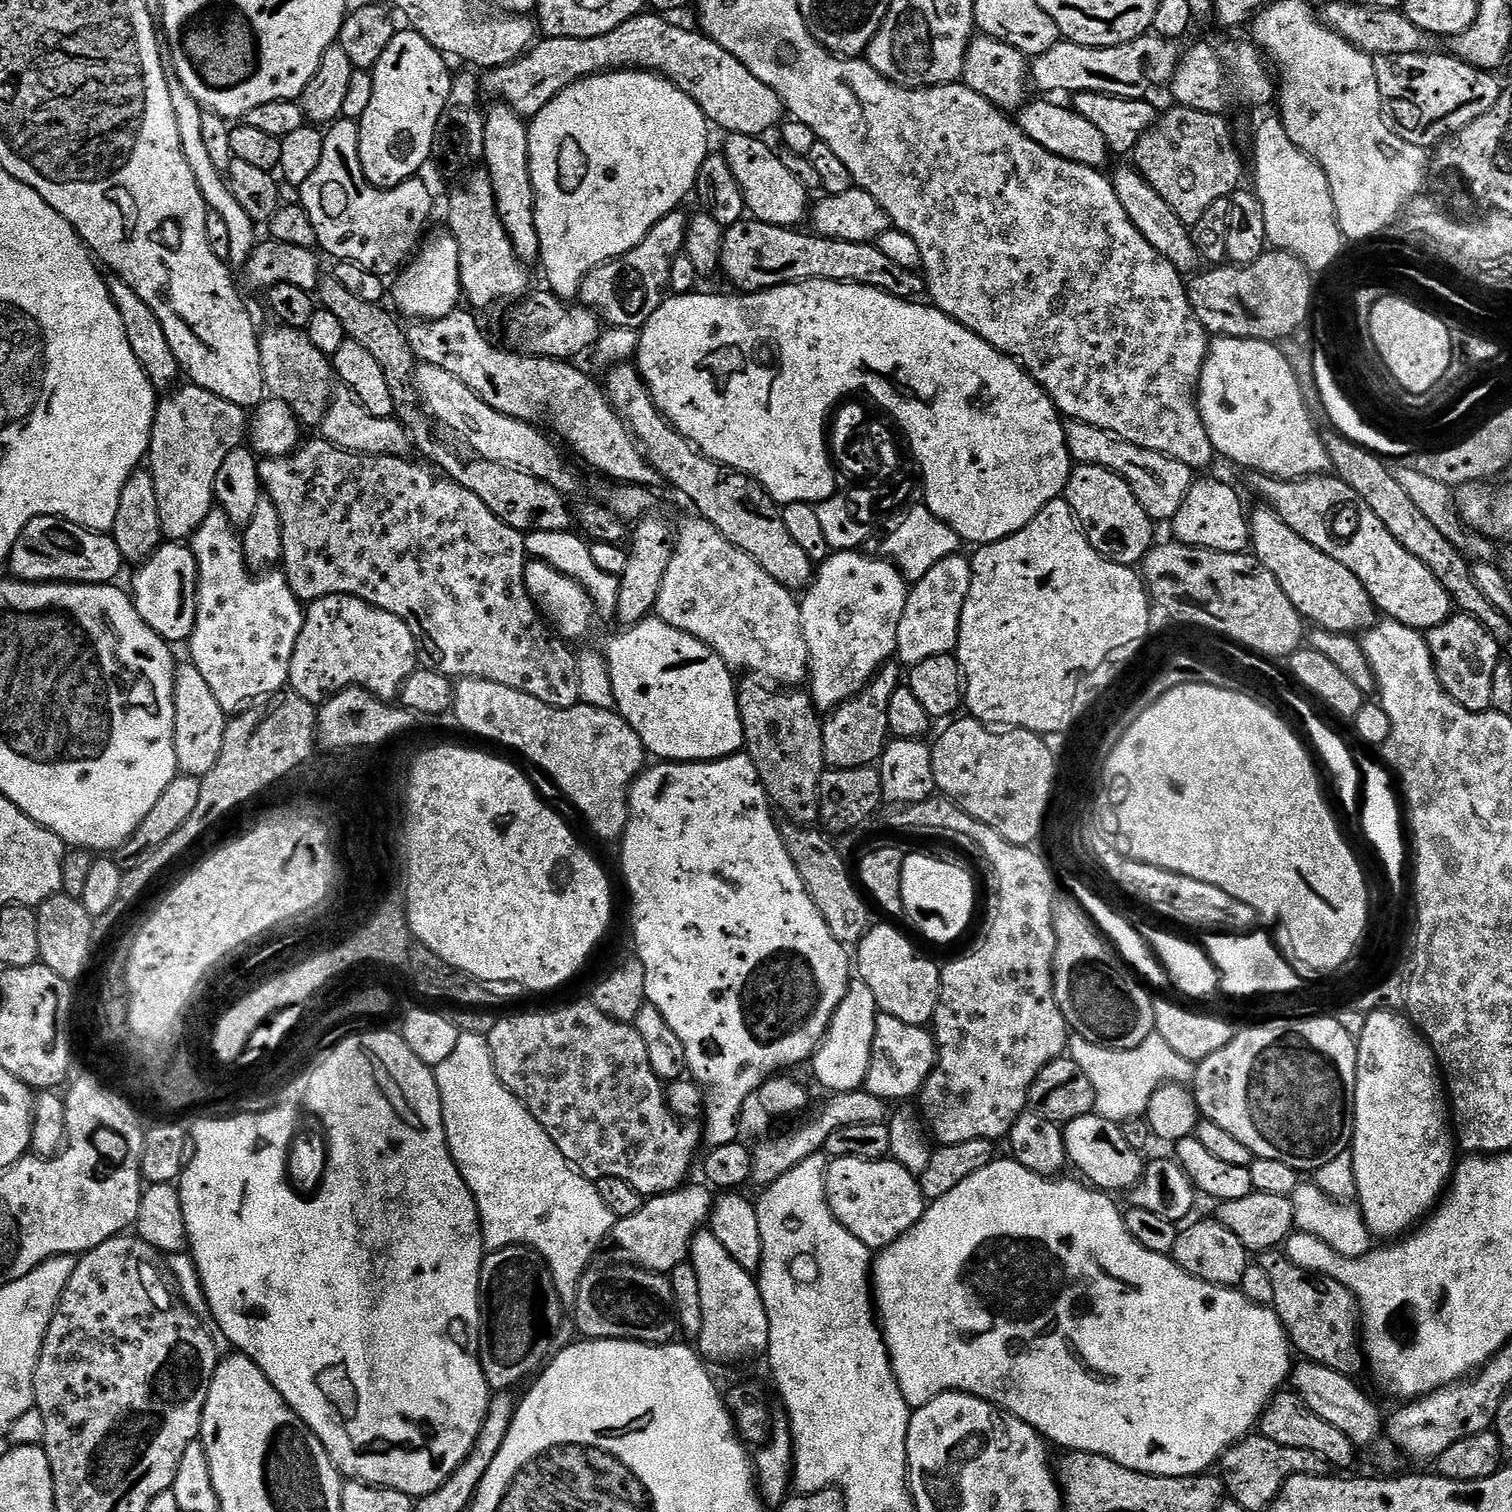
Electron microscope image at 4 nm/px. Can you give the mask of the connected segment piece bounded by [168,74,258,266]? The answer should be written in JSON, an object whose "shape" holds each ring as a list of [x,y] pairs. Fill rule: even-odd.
{"shape":[[[174,74],[168,77],[168,89],[170,90],[170,102],[174,105],[174,122],[178,122],[178,138],[182,142],[182,154],[186,154],[186,162],[190,165],[190,174],[194,174],[194,182],[198,182],[198,190],[202,190],[202,198],[208,204],[208,211],[214,214],[222,214],[226,222],[226,235],[230,238],[230,254],[228,260],[233,265],[243,266],[248,263],[250,254],[258,243],[258,226],[242,210],[238,198],[228,188],[225,173],[214,166],[206,151],[206,145],[201,135],[202,116],[205,109],[200,107],[199,102],[190,98],[190,94],[180,85],[180,80]]]}

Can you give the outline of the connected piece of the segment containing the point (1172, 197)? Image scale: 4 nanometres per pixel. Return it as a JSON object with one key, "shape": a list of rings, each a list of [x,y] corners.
{"shape":[[[1172,106],[1138,138],[1130,153],[1131,163],[1162,194],[1170,210],[1191,226],[1214,202],[1231,197],[1241,187],[1244,160],[1236,149],[1232,128],[1218,112]]]}

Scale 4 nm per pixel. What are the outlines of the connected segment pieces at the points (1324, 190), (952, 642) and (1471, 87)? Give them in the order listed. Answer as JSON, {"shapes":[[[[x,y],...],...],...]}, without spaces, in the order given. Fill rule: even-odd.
{"shapes":[[[[1277,115],[1264,119],[1254,134],[1254,191],[1263,204],[1269,245],[1294,253],[1314,274],[1341,257],[1344,239],[1334,210],[1327,174],[1316,161],[1294,146]]],[[[957,554],[942,558],[942,562],[926,574],[926,578],[911,585],[906,610],[902,610],[902,622],[898,622],[896,656],[901,665],[911,666],[926,662],[926,658],[955,653],[962,606],[970,594],[971,581],[971,559],[967,555]]],[[[1428,51],[1375,57],[1380,102],[1394,121],[1396,133],[1425,150],[1431,149],[1431,144],[1439,145],[1462,131],[1474,118],[1490,111],[1502,91],[1502,84],[1492,77],[1495,75],[1491,71],[1475,68],[1455,54],[1439,56]]]]}

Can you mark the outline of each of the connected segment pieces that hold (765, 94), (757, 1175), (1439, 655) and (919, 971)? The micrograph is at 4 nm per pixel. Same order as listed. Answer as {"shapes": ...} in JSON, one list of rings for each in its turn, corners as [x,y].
{"shapes":[[[[641,14],[622,22],[610,34],[598,38],[537,39],[524,55],[500,68],[489,68],[483,73],[482,88],[497,101],[509,104],[525,118],[537,116],[554,97],[577,80],[599,76],[601,72],[639,70],[654,72],[674,82],[702,110],[709,125],[725,128],[725,133],[763,137],[781,123],[786,109],[784,103],[730,50],[722,50],[718,42],[705,36],[703,31],[691,32],[671,24],[671,19],[660,14]]],[[[867,1090],[858,1092],[834,1092],[829,1100],[813,1114],[809,1120],[801,1122],[797,1128],[784,1132],[781,1136],[768,1136],[757,1148],[752,1158],[751,1183],[767,1186],[773,1184],[782,1174],[794,1170],[798,1162],[806,1162],[806,1158],[817,1155],[823,1149],[826,1138],[834,1134],[834,1130],[842,1130],[842,1126],[858,1126],[859,1124],[883,1124],[889,1115],[890,1108]]],[[[1453,614],[1446,622],[1427,629],[1426,639],[1432,661],[1436,667],[1438,682],[1458,702],[1471,712],[1486,712],[1491,709],[1491,694],[1495,668],[1502,663],[1502,649],[1482,622],[1472,616]]],[[[888,924],[869,927],[860,939],[854,952],[854,968],[858,971],[858,979],[870,986],[870,994],[874,994],[877,1009],[885,1016],[898,1018],[898,1022],[907,1024],[927,1025],[940,1005],[940,969],[939,963],[927,960],[902,933]]]]}

